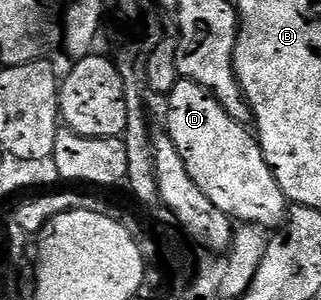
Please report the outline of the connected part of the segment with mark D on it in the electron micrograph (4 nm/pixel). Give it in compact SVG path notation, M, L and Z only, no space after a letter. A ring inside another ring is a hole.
M179 78L164 104L165 131L170 133L176 150L180 150L192 182L208 194L208 202L212 202L216 210L224 210L231 221L255 224L265 230L281 228L288 201L264 158L257 135L251 129L249 132L243 121L232 119L209 90L191 80Z

